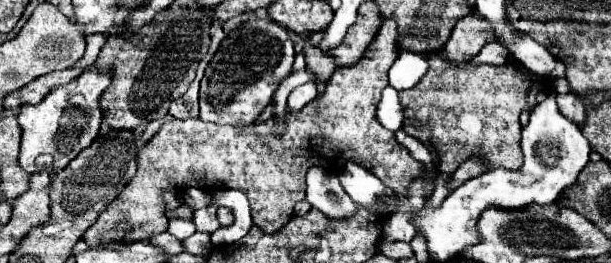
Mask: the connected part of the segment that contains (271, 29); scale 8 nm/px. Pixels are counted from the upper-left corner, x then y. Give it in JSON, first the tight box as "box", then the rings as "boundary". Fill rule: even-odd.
{"box":[200,19,294,125],"boundary":[[[250,19],[232,31],[206,67],[200,85],[200,119],[218,125],[252,125],[272,101],[280,81],[292,71],[294,43],[284,27],[270,19]]]}

